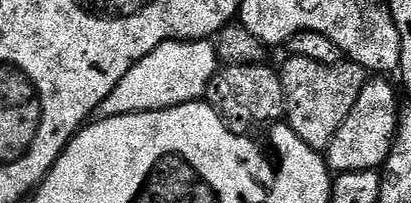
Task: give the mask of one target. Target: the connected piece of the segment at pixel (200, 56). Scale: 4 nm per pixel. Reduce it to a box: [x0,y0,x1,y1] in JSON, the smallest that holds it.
[99,40,219,118]

